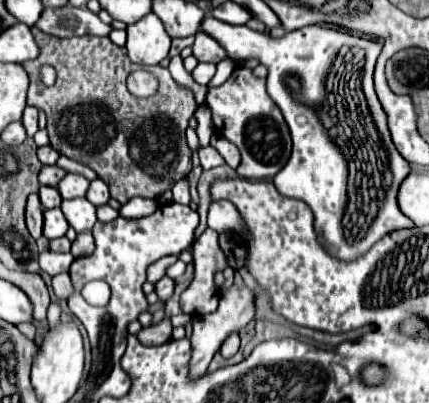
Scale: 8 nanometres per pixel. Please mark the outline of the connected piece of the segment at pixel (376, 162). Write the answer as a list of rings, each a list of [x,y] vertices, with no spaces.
[[[207,17],[201,23],[201,29],[209,33],[213,39],[217,39],[229,59],[257,59],[261,65],[269,69],[267,75],[267,93],[271,99],[279,105],[293,137],[293,153],[287,161],[287,165],[275,175],[275,187],[279,193],[285,197],[295,197],[305,201],[313,215],[315,215],[315,231],[319,237],[325,241],[327,247],[331,247],[335,257],[349,261],[365,251],[371,249],[375,241],[379,241],[383,235],[395,229],[403,227],[413,227],[413,221],[405,217],[397,205],[397,187],[403,183],[403,177],[409,175],[411,167],[409,163],[399,155],[397,147],[391,141],[391,133],[387,127],[387,113],[383,111],[377,95],[375,95],[375,85],[373,85],[373,67],[375,61],[381,53],[381,43],[363,39],[363,49],[367,49],[365,55],[365,75],[363,75],[363,89],[365,97],[369,103],[369,113],[371,121],[321,121],[321,101],[325,101],[327,91],[325,91],[325,79],[327,71],[331,67],[331,59],[335,59],[339,47],[353,43],[353,35],[337,29],[325,29],[319,25],[307,25],[303,29],[285,33],[283,37],[271,37],[269,31],[253,31],[247,25],[227,25],[223,21],[217,21],[213,17]]]

